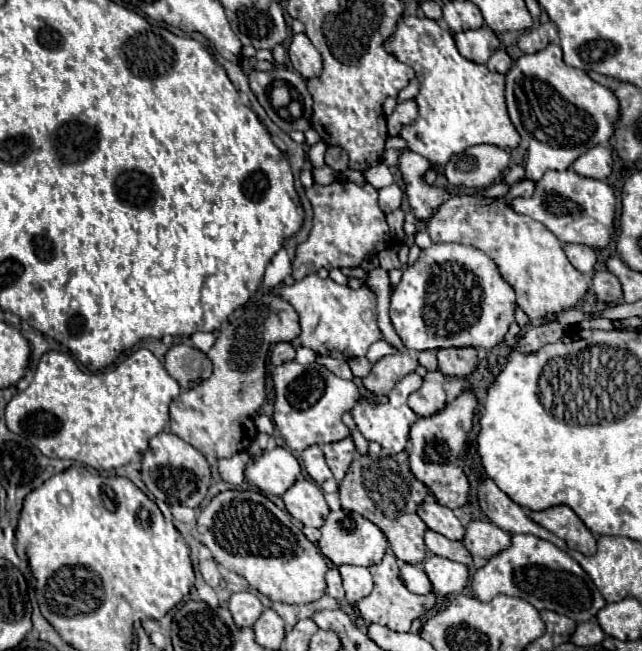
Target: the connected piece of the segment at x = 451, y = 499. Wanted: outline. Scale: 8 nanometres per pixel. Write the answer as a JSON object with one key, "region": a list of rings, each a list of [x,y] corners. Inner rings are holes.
{"region":[[[471,390],[461,392],[455,400],[447,402],[443,410],[433,416],[419,418],[411,426],[409,436],[409,466],[417,480],[431,488],[435,500],[451,510],[463,506],[469,498],[469,478],[459,462],[459,458],[467,452],[467,436],[473,428],[473,416],[477,408],[477,396]]]}

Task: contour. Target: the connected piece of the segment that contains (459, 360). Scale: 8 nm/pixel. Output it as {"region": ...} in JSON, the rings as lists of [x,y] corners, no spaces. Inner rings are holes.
{"region":[[[445,348],[437,350],[439,370],[445,376],[467,376],[477,366],[477,350],[475,348]]]}

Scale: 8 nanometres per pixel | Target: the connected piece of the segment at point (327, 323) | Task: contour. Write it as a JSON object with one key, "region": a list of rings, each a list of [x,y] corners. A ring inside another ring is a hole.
{"region":[[[307,274],[303,280],[297,280],[291,286],[283,284],[279,296],[289,304],[299,304],[301,334],[293,340],[295,348],[307,346],[321,356],[351,360],[355,356],[365,356],[369,346],[383,338],[377,326],[375,294],[365,284],[359,290],[353,290],[333,282],[331,278],[323,280],[317,274]]]}

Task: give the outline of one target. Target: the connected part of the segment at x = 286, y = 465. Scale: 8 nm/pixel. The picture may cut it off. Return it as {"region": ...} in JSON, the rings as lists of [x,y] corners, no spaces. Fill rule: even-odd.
{"region":[[[273,448],[253,456],[245,468],[245,478],[267,494],[283,496],[299,478],[301,466],[291,450]]]}

